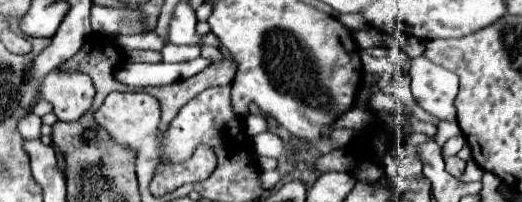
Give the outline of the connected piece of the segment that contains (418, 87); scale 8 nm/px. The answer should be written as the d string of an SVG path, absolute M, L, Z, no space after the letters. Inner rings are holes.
M425 56L412 59L409 72L411 92L418 104L432 116L456 120L454 98L458 94L458 76Z

